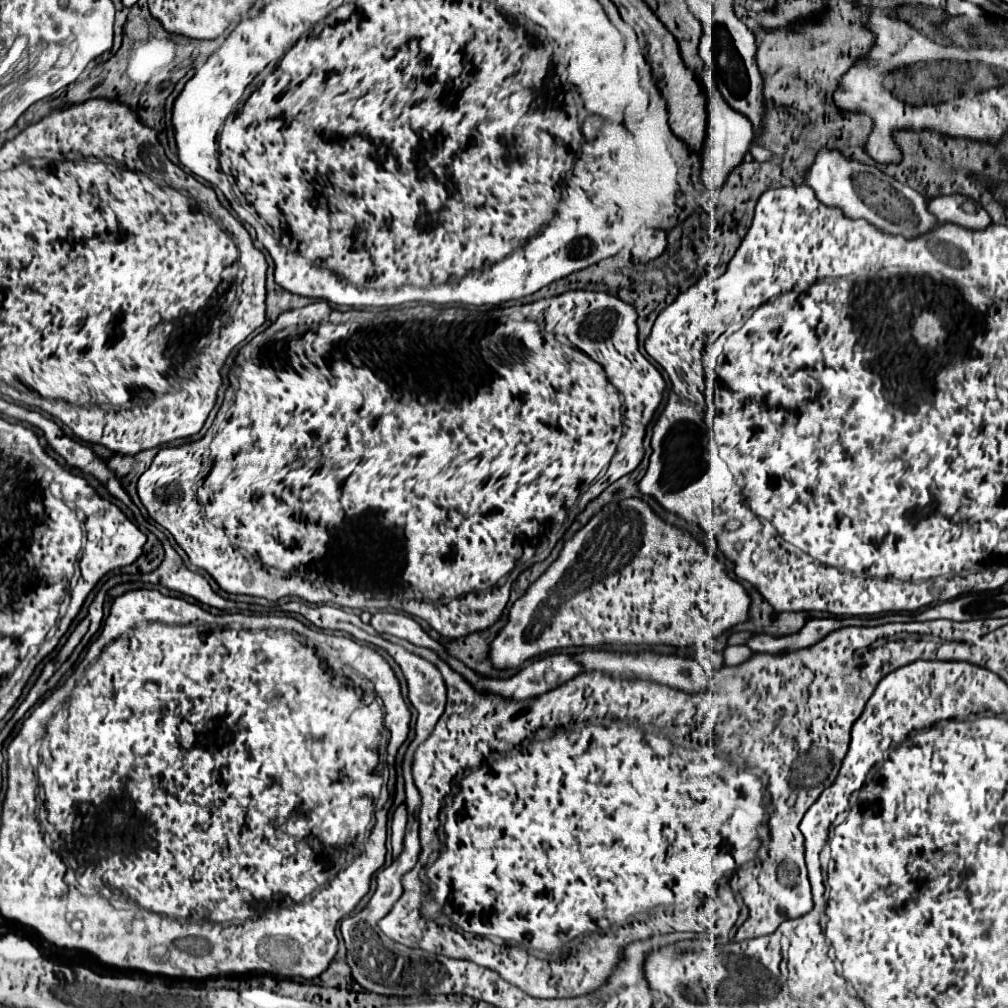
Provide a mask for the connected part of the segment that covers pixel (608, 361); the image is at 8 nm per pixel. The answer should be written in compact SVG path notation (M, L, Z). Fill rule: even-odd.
M570 290L560 296L510 308L492 308L490 312L494 312L494 324L484 324L482 316L472 318L472 312L466 308L452 306L438 310L436 306L416 302L401 304L384 312L364 312L364 310L338 312L332 310L326 302L312 302L304 308L280 314L272 326L256 334L244 346L242 354L246 362L242 366L238 378L240 386L236 390L236 398L230 410L225 412L224 408L221 408L213 426L201 439L186 442L178 448L162 446L158 450L150 468L138 480L140 502L144 504L148 514L162 528L166 528L174 536L174 540L184 548L190 562L210 572L212 578L220 584L220 588L230 594L258 596L272 602L284 596L298 596L314 604L334 602L344 608L360 608L360 610L394 608L426 620L434 630L438 630L446 638L462 638L472 632L490 628L494 622L502 618L510 598L510 588L514 580L520 576L520 572L526 566L540 562L540 558L544 560L556 546L558 538L550 538L550 534L564 524L568 512L566 506L570 502L572 506L576 504L582 482L586 480L592 482L602 472L602 468L612 460L606 472L602 472L602 476L598 476L594 484L582 490L582 496L590 502L598 498L600 492L606 490L612 482L630 474L640 464L644 456L642 450L644 430L652 420L656 408L660 406L666 390L662 374L638 350L638 326L636 326L638 314L630 304L622 302L620 298L614 298L606 292ZM618 392L624 396L623 406L626 409L624 430L620 424L622 402ZM332 538L334 538L334 560L330 558Z

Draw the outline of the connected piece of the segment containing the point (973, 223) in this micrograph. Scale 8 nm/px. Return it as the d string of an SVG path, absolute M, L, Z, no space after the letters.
M958 194L958 196L938 196L928 200L928 210L942 224L956 224L968 230L982 230L992 224L988 212L974 200Z

